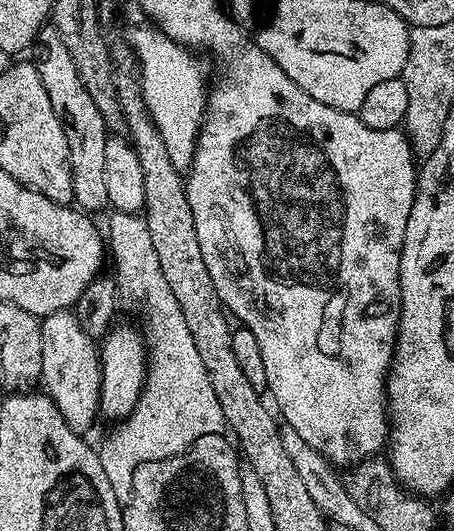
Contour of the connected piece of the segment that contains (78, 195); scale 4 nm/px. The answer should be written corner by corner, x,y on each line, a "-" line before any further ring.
52,25
42,27
35,44
35,62
39,75
43,77
43,87
51,97
51,105
55,105
55,113
67,133
69,142
69,164
71,165
71,185
73,186
73,203
86,213
106,210
109,207
107,197
107,180
105,179
105,143
110,132
105,130
103,116
91,101
91,93
83,89
83,81
79,81
79,73
75,70
75,61
71,61
71,52
63,45
63,37

